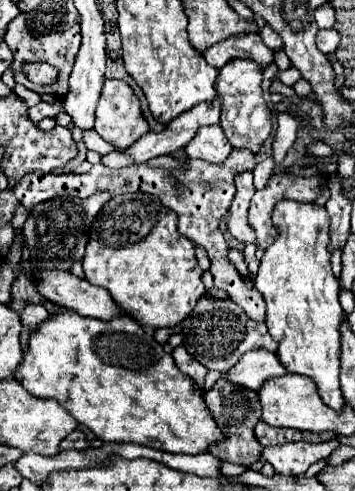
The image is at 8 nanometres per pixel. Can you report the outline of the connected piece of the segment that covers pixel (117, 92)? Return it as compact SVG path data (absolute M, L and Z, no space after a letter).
M105 80L95 112L95 130L117 148L127 148L149 132L139 98L127 82Z

